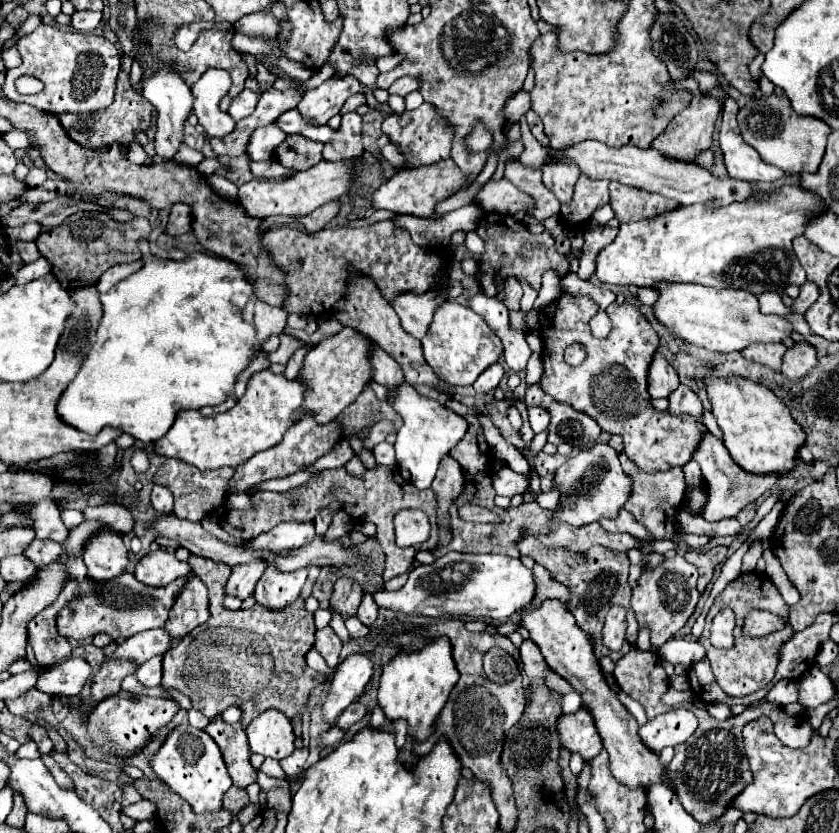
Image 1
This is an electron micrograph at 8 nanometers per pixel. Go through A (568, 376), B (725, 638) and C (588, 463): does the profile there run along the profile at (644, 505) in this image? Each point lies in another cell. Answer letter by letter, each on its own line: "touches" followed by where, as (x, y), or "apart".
A: touches (650, 473)
B: apart
C: touches (631, 480)

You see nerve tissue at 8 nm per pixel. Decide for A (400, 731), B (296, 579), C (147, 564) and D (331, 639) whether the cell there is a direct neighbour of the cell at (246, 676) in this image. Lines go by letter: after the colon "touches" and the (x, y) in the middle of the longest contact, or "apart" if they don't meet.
A: apart
B: touches (273, 609)
C: touches (190, 567)
D: touches (315, 638)

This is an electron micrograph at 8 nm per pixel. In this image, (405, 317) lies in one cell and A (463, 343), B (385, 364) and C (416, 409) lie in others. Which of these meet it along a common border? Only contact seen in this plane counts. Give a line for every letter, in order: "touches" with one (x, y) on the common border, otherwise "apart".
A: touches (432, 318)
B: apart
C: apart

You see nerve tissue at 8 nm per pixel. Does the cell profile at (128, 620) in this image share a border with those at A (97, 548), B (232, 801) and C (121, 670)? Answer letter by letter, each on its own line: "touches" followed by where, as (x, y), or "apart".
A: touches (94, 578)
B: apart
C: apart

